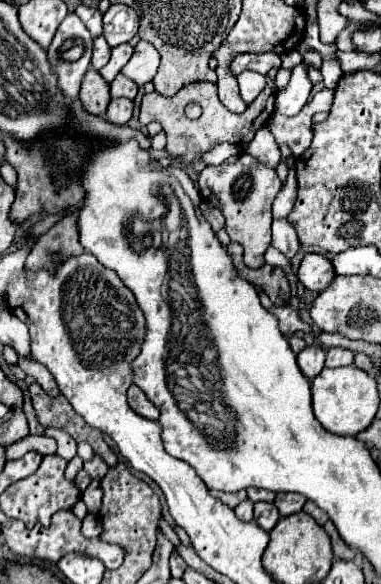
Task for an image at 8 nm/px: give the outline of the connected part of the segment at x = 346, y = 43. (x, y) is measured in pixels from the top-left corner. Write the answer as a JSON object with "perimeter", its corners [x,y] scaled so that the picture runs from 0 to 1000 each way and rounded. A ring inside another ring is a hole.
{"perimeter":[[[919,38],[919,45],[913,45],[908,51],[898,51],[898,55],[892,55],[892,62],[882,65],[882,79],[892,82],[892,87],[919,89],[929,86],[924,55],[929,55],[929,51],[940,51],[940,48],[945,48],[945,41],[940,41],[940,38]]]}

